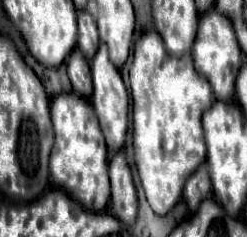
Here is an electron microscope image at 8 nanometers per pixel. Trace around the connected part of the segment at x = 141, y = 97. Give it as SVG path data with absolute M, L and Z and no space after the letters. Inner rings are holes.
M155 29L145 31L135 43L133 63L129 69L129 83L133 95L133 151L135 165L141 177L141 185L145 189L147 201L155 213L167 213L179 199L187 177L205 161L205 141L203 141L203 125L201 115L213 105L211 85L207 85L207 77L195 73L195 65L191 61L191 53L183 57L169 55L163 37L155 33Z

